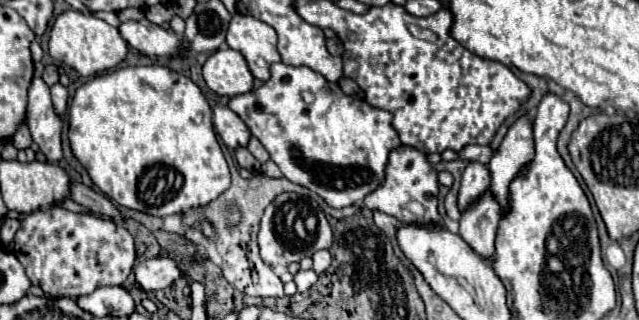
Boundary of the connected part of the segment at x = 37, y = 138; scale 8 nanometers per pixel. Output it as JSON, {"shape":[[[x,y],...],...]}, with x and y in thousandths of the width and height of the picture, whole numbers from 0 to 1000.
{"shape":[[[53,241],[44,278],[44,341],[41,341],[41,384],[53,447],[59,447],[63,472],[72,484],[75,503],[97,497],[97,372],[85,341],[78,309],[78,272],[69,259],[66,241]]]}

